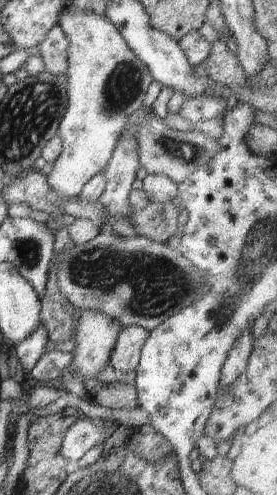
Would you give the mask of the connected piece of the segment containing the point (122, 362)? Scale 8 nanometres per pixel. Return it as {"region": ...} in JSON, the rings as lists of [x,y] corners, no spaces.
{"region":[[[139,325],[123,327],[117,336],[108,364],[119,372],[133,372],[139,364],[148,330]]]}

